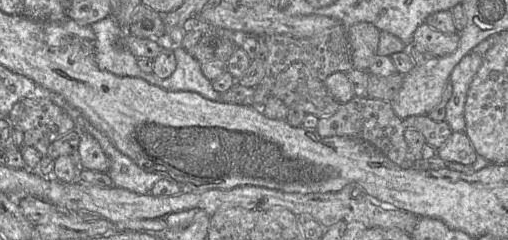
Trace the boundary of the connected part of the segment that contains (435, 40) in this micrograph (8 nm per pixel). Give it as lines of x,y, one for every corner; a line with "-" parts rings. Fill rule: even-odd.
427,23
420,25
413,35
413,43
420,45
425,51
434,54
438,58
453,53
460,41
460,34
444,34

